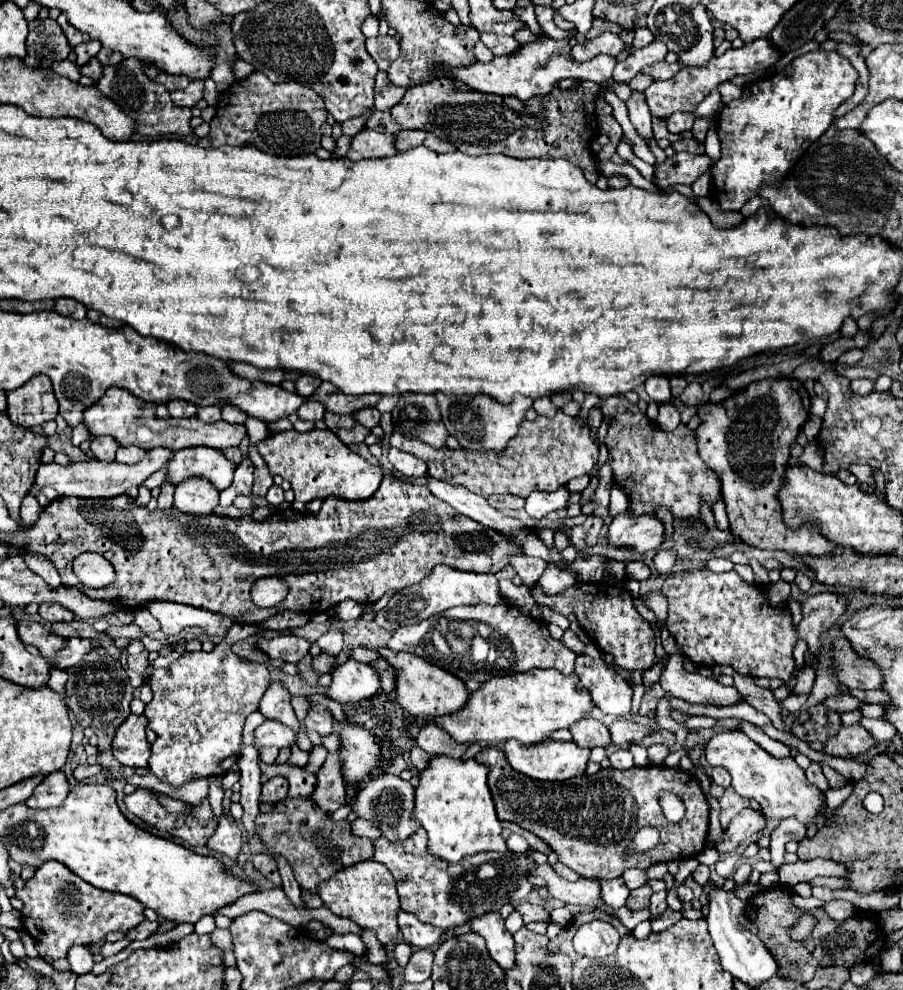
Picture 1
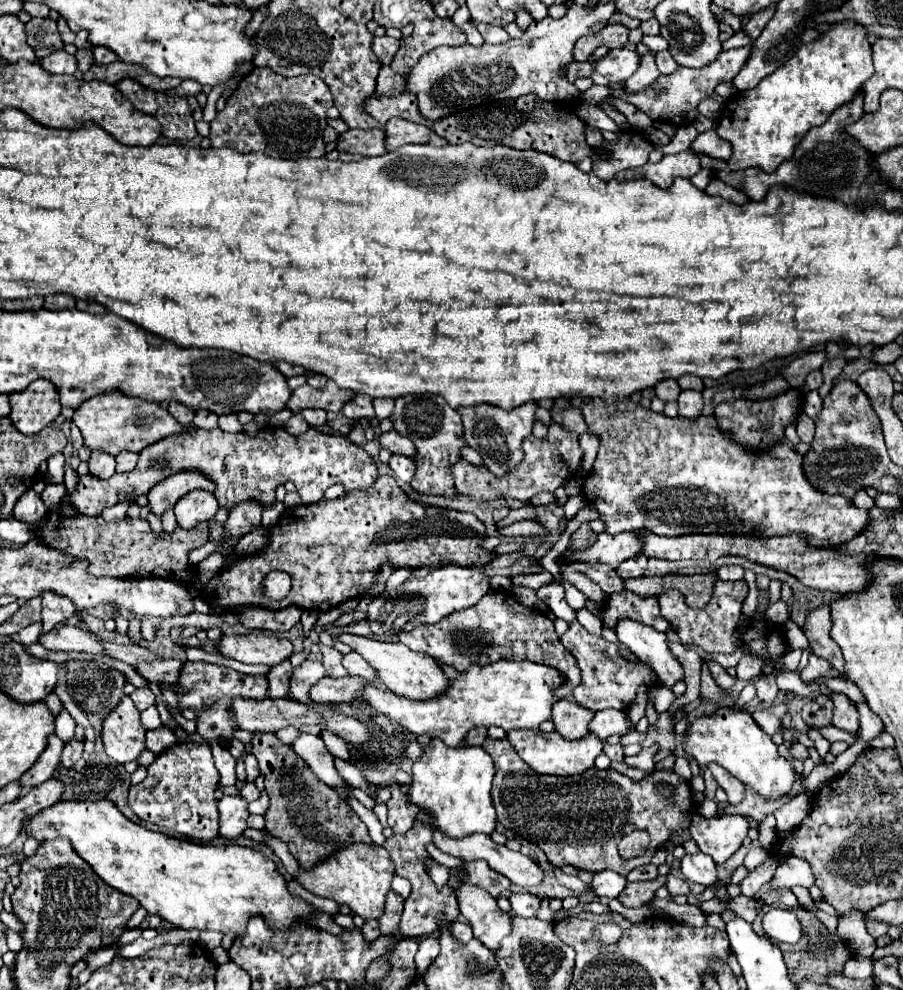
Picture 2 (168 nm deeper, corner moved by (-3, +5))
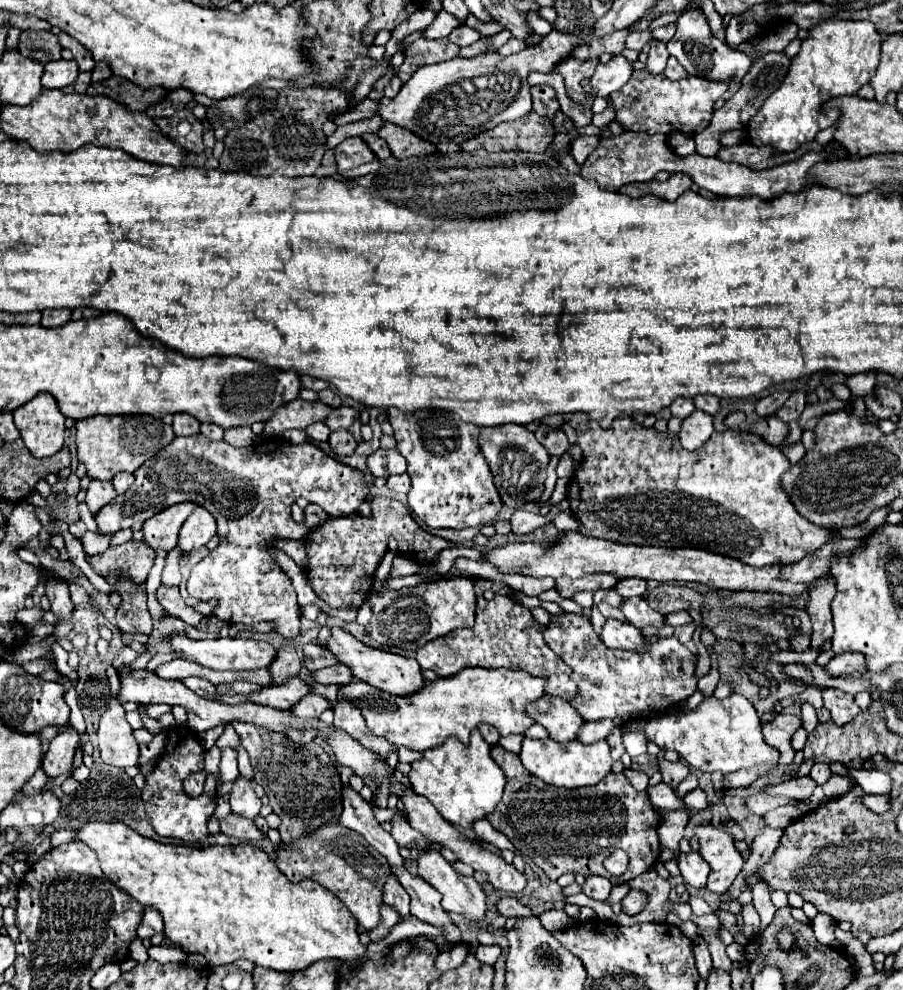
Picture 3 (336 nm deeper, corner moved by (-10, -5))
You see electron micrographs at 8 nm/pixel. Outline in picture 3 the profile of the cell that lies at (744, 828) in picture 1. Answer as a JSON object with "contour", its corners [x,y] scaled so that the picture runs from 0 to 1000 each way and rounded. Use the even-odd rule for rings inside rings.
{"contour":[[[772,833],[767,835],[767,843],[774,847],[776,866],[787,876],[783,898],[803,902],[823,876],[823,866],[814,856],[812,843],[792,833]]]}

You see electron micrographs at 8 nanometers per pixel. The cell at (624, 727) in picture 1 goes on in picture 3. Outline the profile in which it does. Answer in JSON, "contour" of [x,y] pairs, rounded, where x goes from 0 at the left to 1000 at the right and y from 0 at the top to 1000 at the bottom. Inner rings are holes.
{"contour":[[[663,726],[663,728],[648,730],[641,738],[641,748],[643,751],[659,751],[659,748],[672,746],[679,736],[681,736],[681,732],[677,726]]]}

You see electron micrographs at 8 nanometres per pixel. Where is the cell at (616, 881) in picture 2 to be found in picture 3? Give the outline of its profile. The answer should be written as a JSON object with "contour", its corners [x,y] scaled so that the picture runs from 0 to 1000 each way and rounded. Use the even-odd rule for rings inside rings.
{"contour":[[[654,884],[648,888],[648,894],[643,896],[643,900],[661,910],[672,910],[674,908],[674,902],[677,902],[677,890],[670,888],[670,886],[661,886],[661,884]]]}

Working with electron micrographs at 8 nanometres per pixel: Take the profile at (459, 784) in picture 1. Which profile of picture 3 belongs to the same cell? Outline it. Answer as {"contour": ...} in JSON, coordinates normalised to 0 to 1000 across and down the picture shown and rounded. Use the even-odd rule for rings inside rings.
{"contour":[[[528,736],[522,738],[522,751],[517,755],[513,755],[508,746],[497,746],[495,751],[491,751],[491,755],[473,757],[464,769],[455,771],[453,789],[457,793],[457,799],[473,805],[502,833],[524,837],[526,829],[537,827],[548,817],[561,791],[559,781],[544,767],[542,757],[544,753],[533,744]]]}

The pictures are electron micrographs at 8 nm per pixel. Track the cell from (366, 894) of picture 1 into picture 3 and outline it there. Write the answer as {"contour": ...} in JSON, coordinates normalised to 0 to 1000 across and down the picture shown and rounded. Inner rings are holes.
{"contour":[[[378,831],[360,833],[355,839],[347,839],[338,843],[331,852],[322,856],[307,856],[307,876],[322,892],[333,892],[336,888],[344,888],[360,898],[364,898],[371,906],[375,906],[389,924],[402,934],[406,940],[415,938],[422,930],[422,912],[424,912],[424,894],[433,884],[429,868],[411,856],[402,843],[380,835]]]}

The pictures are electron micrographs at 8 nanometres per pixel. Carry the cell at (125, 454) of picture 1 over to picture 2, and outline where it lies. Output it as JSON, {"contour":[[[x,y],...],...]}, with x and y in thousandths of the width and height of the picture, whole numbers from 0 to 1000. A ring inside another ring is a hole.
{"contour":[[[133,458],[128,462],[128,476],[133,476],[133,478],[146,476],[151,472],[151,466],[153,466],[151,458]]]}

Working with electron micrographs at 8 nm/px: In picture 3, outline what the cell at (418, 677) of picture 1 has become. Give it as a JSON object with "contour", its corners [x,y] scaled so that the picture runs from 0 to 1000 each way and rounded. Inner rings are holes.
{"contour":[[[369,635],[369,641],[362,649],[362,656],[378,670],[382,670],[395,686],[400,686],[400,688],[404,688],[404,690],[409,690],[409,692],[413,692],[422,698],[429,698],[433,702],[457,702],[457,700],[466,698],[468,692],[471,692],[471,686],[466,682],[466,674],[460,666],[444,664],[444,662],[422,658],[422,656],[413,656],[413,654],[395,647],[389,639],[384,639],[380,635]]]}

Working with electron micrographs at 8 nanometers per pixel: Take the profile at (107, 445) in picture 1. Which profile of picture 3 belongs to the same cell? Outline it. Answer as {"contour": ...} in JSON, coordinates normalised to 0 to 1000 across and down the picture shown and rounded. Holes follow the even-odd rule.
{"contour":[[[103,484],[99,488],[99,494],[96,494],[96,510],[101,514],[101,518],[105,520],[116,508],[123,508],[125,504],[130,502],[130,496],[125,492],[123,486],[112,486],[112,484]]]}

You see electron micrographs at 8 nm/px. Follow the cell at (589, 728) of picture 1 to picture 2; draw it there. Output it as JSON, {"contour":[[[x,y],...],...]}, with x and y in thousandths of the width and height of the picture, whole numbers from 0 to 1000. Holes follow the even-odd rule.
{"contour":[[[629,706],[616,708],[611,714],[611,730],[616,738],[627,746],[640,746],[651,742],[651,730],[656,728],[658,720],[653,716],[642,714],[640,710],[631,710]]]}

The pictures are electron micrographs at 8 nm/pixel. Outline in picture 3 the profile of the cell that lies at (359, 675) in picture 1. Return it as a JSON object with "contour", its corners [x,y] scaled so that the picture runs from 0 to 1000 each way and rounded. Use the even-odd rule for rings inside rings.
{"contour":[[[351,700],[336,704],[336,708],[331,708],[327,714],[322,714],[322,718],[327,718],[327,722],[336,722],[336,724],[353,724],[362,716],[367,716],[367,708]]]}

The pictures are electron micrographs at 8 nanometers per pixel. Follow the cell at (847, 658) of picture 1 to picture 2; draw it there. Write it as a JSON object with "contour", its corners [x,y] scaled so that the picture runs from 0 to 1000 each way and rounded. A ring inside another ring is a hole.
{"contour":[[[915,609],[899,615],[893,621],[893,629],[888,633],[888,637],[899,654],[899,660],[906,664],[919,666],[921,674],[928,676],[930,680],[935,680],[935,666],[932,666],[930,654],[919,645],[919,635],[921,635],[921,625],[919,625],[919,615]]]}

